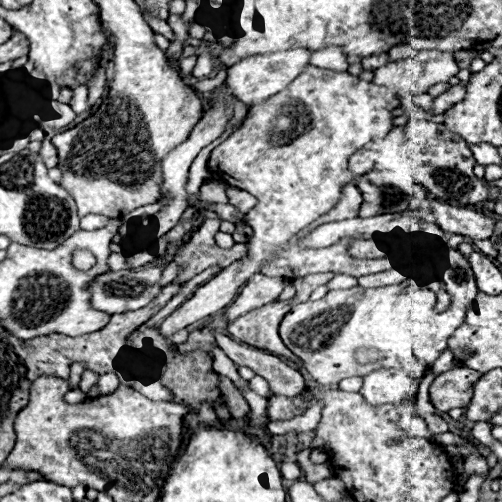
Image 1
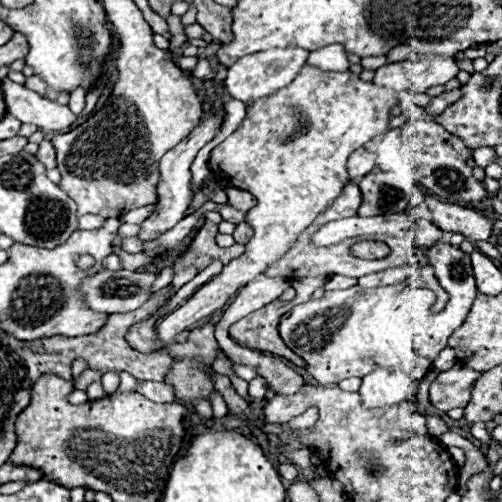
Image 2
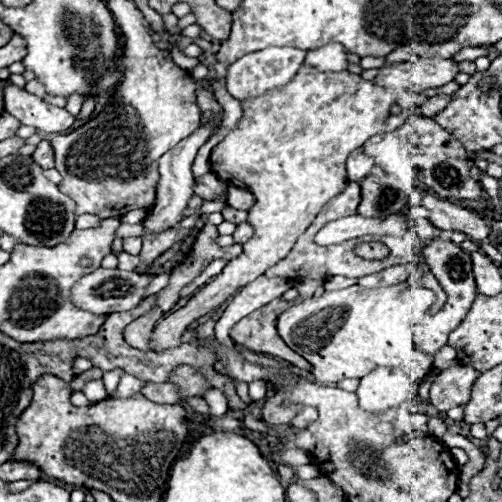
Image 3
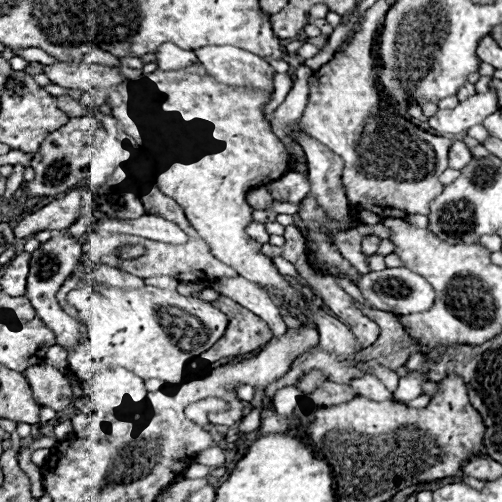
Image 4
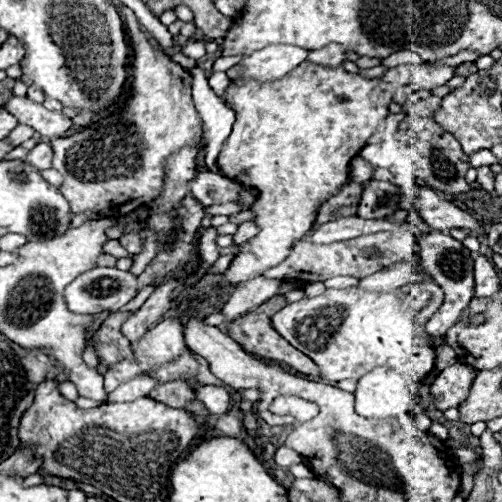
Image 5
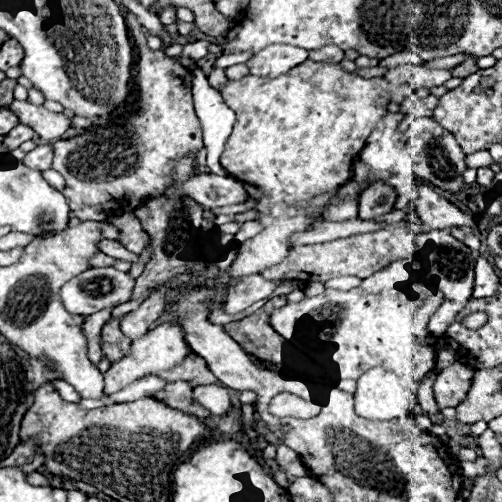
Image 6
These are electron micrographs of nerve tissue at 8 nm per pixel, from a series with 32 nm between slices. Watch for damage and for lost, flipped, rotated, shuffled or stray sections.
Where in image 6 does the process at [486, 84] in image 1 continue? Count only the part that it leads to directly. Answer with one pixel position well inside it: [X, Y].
[499, 102]

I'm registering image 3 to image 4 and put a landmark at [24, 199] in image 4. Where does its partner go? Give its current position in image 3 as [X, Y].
[477, 199]

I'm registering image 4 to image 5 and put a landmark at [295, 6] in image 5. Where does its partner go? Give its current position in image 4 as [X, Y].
[206, 6]

